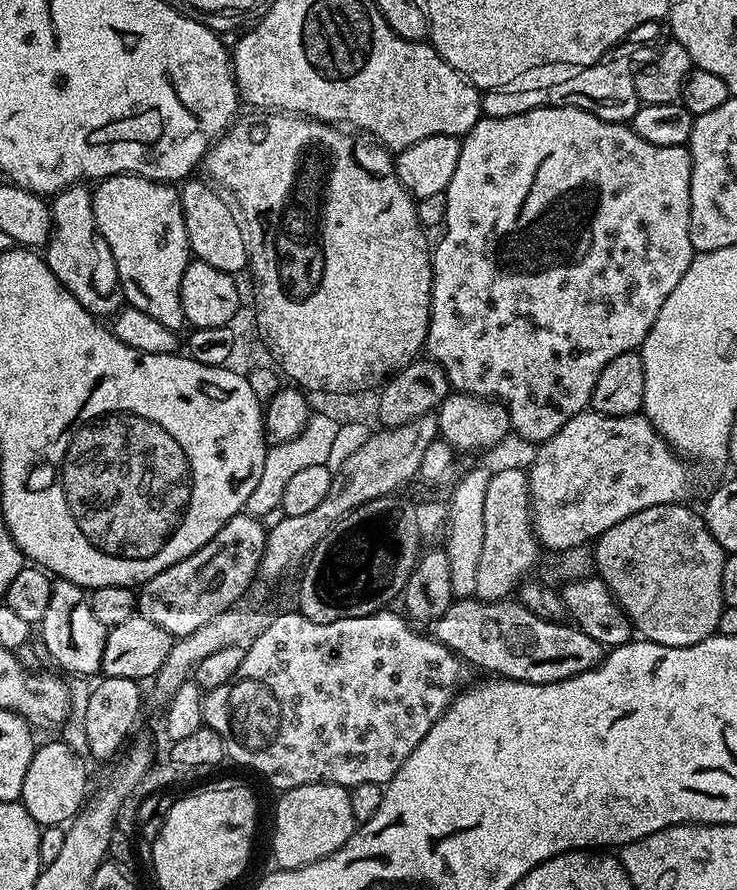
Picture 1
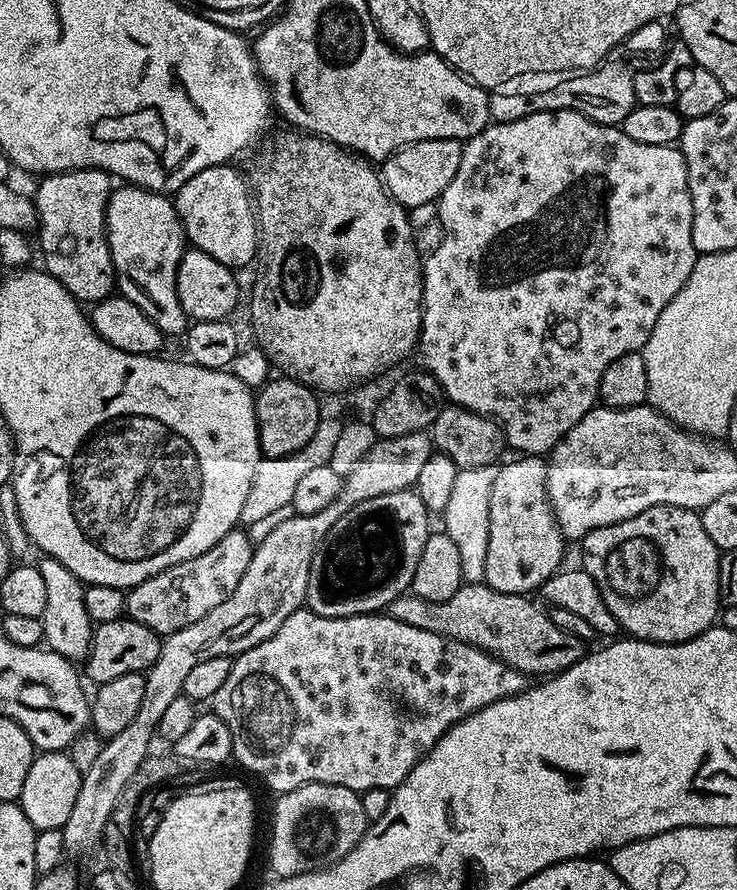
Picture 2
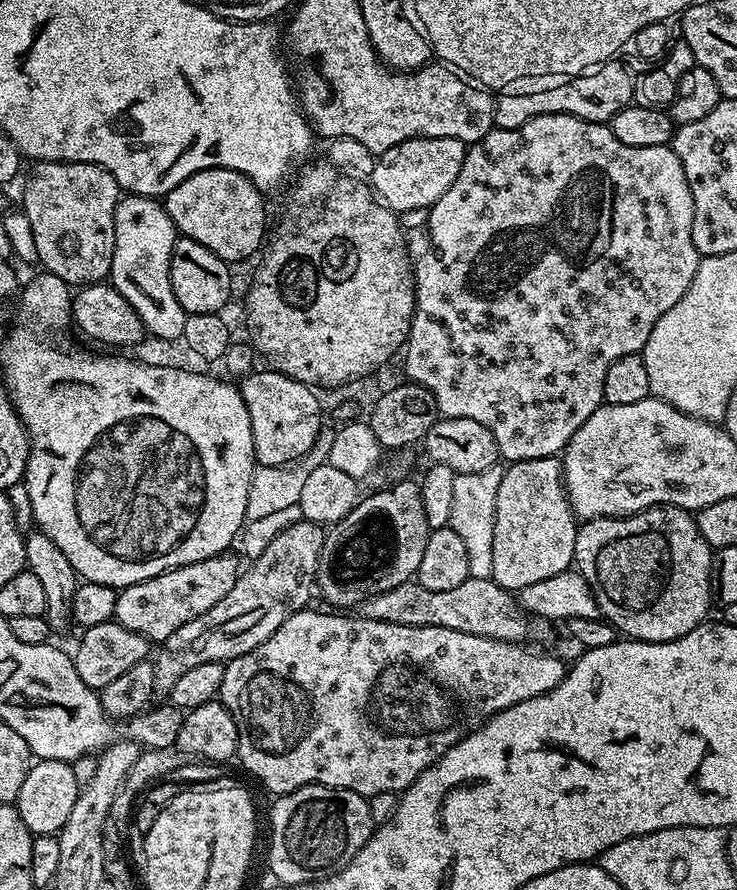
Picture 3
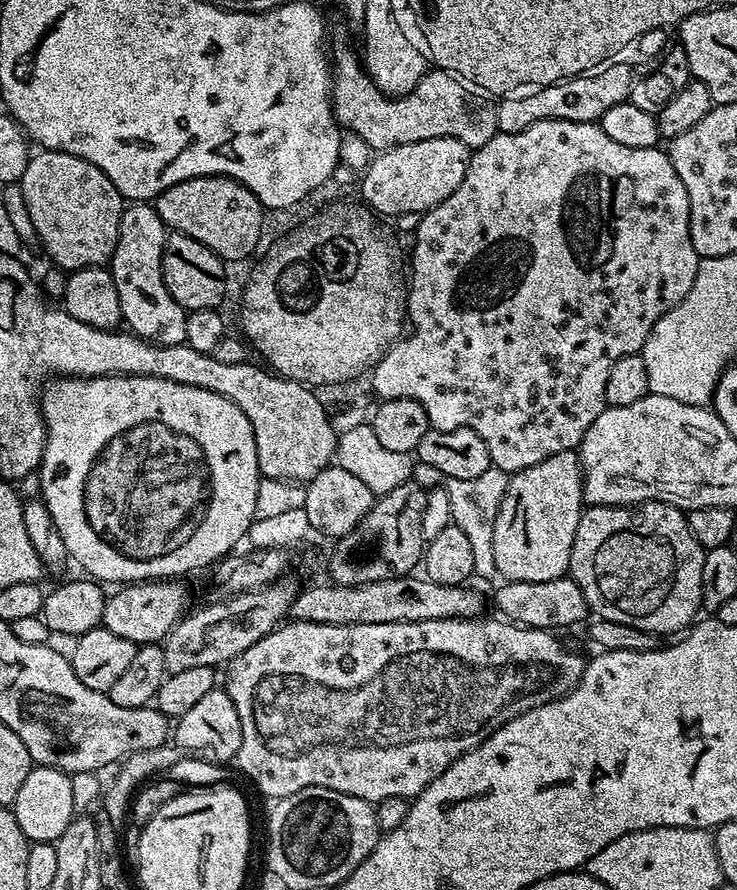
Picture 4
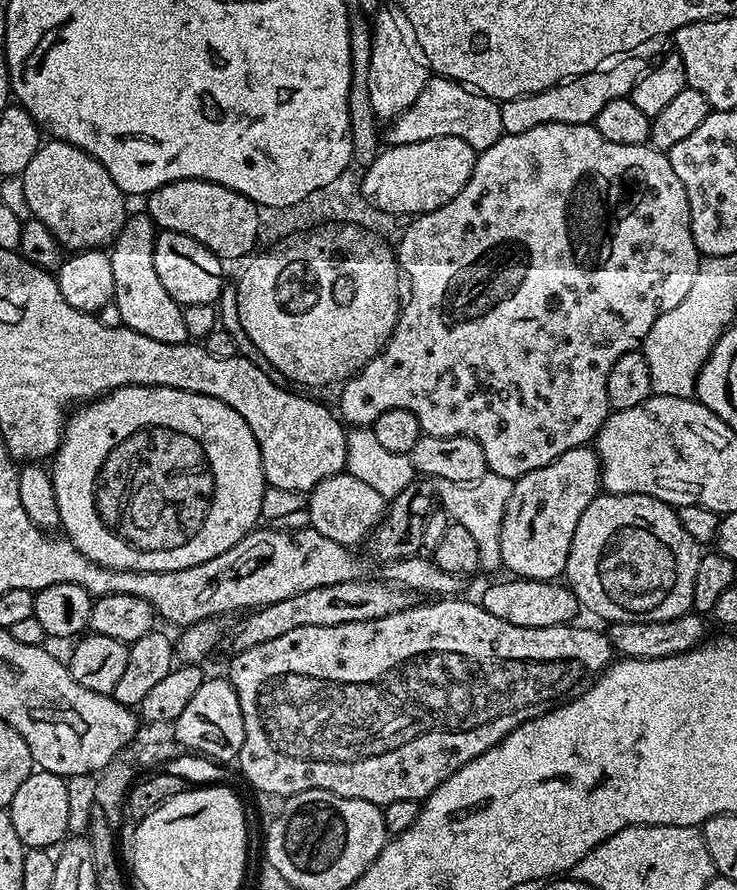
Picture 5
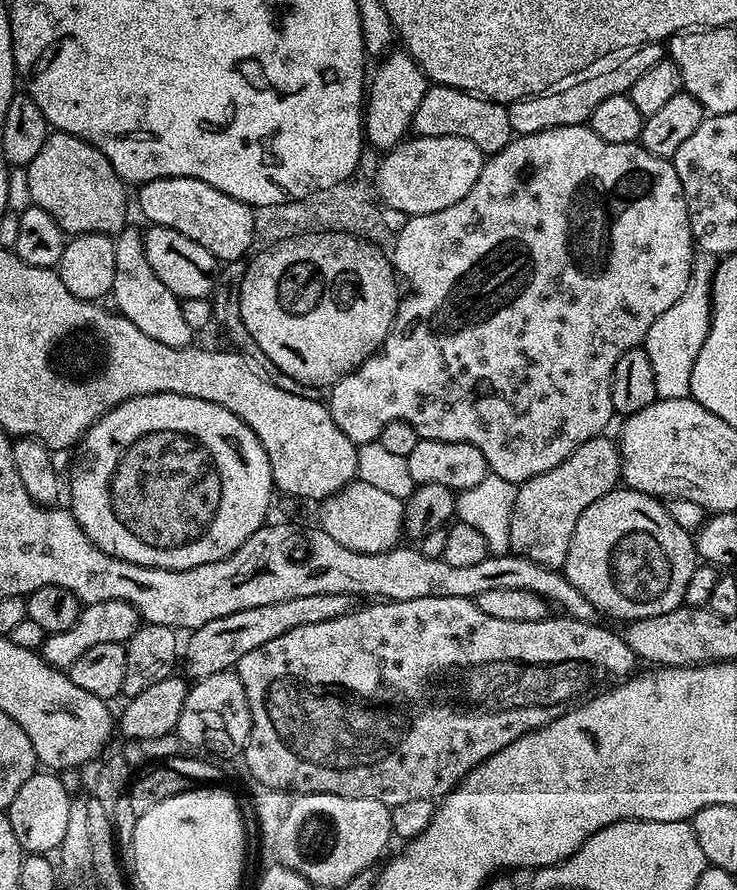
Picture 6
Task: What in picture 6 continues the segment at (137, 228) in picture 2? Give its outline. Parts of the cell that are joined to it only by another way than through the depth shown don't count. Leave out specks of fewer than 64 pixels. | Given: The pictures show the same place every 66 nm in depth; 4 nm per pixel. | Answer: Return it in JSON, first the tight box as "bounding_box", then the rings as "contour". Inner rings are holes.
{"bounding_box":[110,226,194,348],"contour":[[[125,226],[121,228],[114,240],[116,246],[114,250],[116,273],[114,274],[114,286],[110,296],[111,299],[116,299],[116,304],[114,304],[115,311],[119,312],[121,316],[124,316],[130,322],[134,322],[134,326],[138,326],[138,330],[142,330],[142,334],[146,334],[146,338],[150,338],[154,342],[162,342],[162,346],[187,348],[193,343],[194,333],[191,326],[187,324],[186,318],[182,315],[181,299],[170,290],[166,290],[166,286],[162,286],[158,274],[154,274],[154,270],[150,270],[150,262],[146,262],[144,232],[141,229],[138,230],[132,227]]]}

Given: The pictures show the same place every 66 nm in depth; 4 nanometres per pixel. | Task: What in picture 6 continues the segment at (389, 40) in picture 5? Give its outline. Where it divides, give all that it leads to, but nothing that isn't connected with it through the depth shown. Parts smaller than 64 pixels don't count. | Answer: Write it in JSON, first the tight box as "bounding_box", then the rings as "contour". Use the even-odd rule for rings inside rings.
{"bounding_box":[364,50,430,150],"contour":[[[392,50],[379,61],[376,73],[371,73],[366,88],[364,110],[364,135],[367,143],[377,150],[395,148],[409,135],[412,119],[422,106],[422,98],[428,93],[430,81],[407,51]]]}

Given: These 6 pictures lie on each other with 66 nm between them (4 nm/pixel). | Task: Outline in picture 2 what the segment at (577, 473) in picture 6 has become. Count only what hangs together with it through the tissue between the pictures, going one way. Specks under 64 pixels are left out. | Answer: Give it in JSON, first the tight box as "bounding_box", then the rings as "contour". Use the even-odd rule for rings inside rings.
{"bounding_box":[483,456,566,595],"contour":[[[520,456],[499,467],[490,494],[489,549],[486,550],[486,574],[483,581],[499,593],[529,595],[537,591],[552,575],[559,571],[566,541],[549,504],[545,478],[547,461],[541,456]]]}

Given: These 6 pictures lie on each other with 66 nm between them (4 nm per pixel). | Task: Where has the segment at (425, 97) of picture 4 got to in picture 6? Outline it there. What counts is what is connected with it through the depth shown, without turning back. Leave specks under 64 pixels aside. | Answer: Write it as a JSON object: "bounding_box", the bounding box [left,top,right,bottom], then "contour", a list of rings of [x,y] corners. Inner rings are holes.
{"bounding_box":[411,84,514,154],"contour":[[[432,84],[422,98],[422,106],[412,119],[411,131],[418,136],[453,136],[466,138],[478,146],[485,154],[502,150],[512,139],[514,133],[510,126],[510,114],[503,103],[490,100],[474,92],[464,92],[441,84]]]}

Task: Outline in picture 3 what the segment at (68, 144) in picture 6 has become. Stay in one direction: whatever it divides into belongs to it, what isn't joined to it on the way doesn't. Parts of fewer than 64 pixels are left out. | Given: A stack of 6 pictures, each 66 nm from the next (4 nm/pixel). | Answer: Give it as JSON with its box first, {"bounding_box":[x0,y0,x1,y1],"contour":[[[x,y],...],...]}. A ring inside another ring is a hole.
{"bounding_box":[22,160,122,286],"contour":[[[46,160],[35,165],[32,177],[24,188],[22,211],[30,220],[34,232],[35,249],[38,250],[39,267],[62,278],[70,286],[99,284],[112,274],[114,262],[114,210],[122,198],[120,183],[114,174],[97,164]]]}

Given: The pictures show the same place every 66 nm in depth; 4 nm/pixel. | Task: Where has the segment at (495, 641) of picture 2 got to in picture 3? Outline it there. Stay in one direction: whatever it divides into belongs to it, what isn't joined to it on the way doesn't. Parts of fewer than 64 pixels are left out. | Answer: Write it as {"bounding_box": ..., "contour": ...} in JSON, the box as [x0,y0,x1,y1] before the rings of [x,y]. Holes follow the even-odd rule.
{"bounding_box":[358,576,553,644],"contour":[[[469,576],[462,586],[454,586],[450,590],[426,590],[426,586],[409,582],[402,586],[394,586],[394,590],[386,590],[386,594],[378,594],[358,605],[358,612],[363,619],[390,622],[398,626],[442,626],[446,630],[462,630],[462,634],[478,634],[486,638],[494,638],[511,644],[536,642],[532,640],[548,640],[552,636],[553,625],[538,616],[530,616],[511,591],[495,583],[493,579],[483,580]]]}

